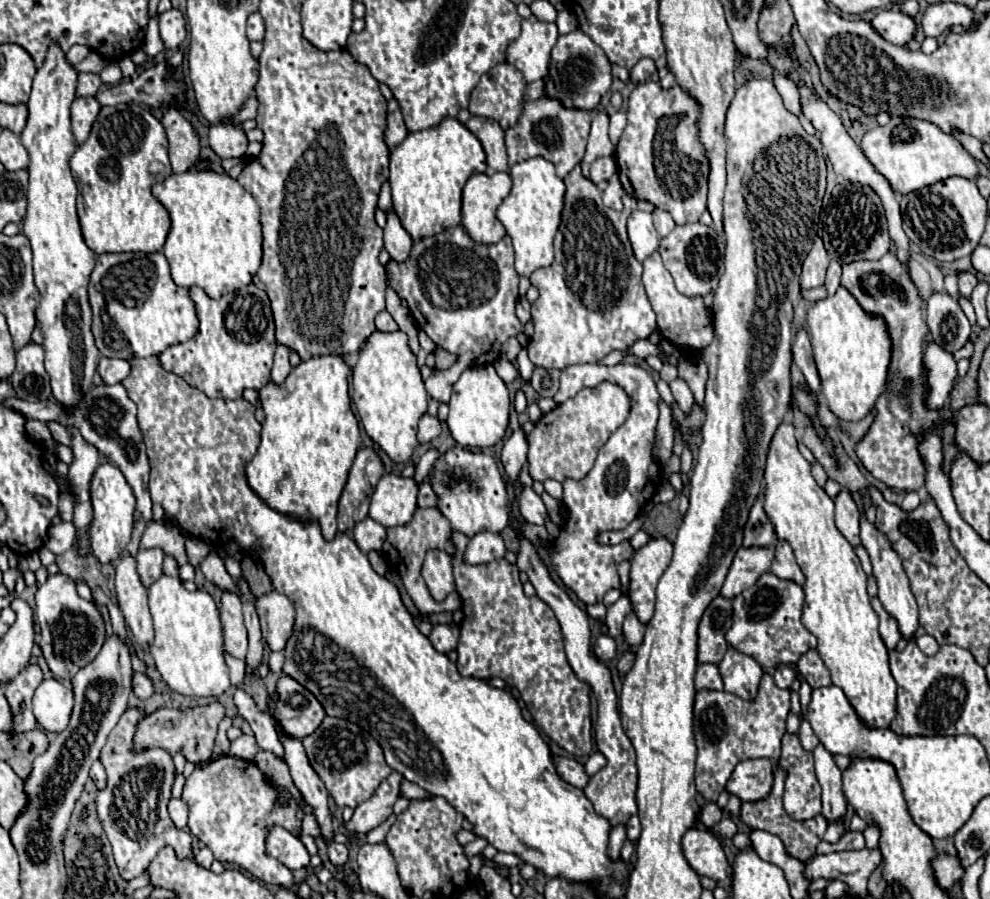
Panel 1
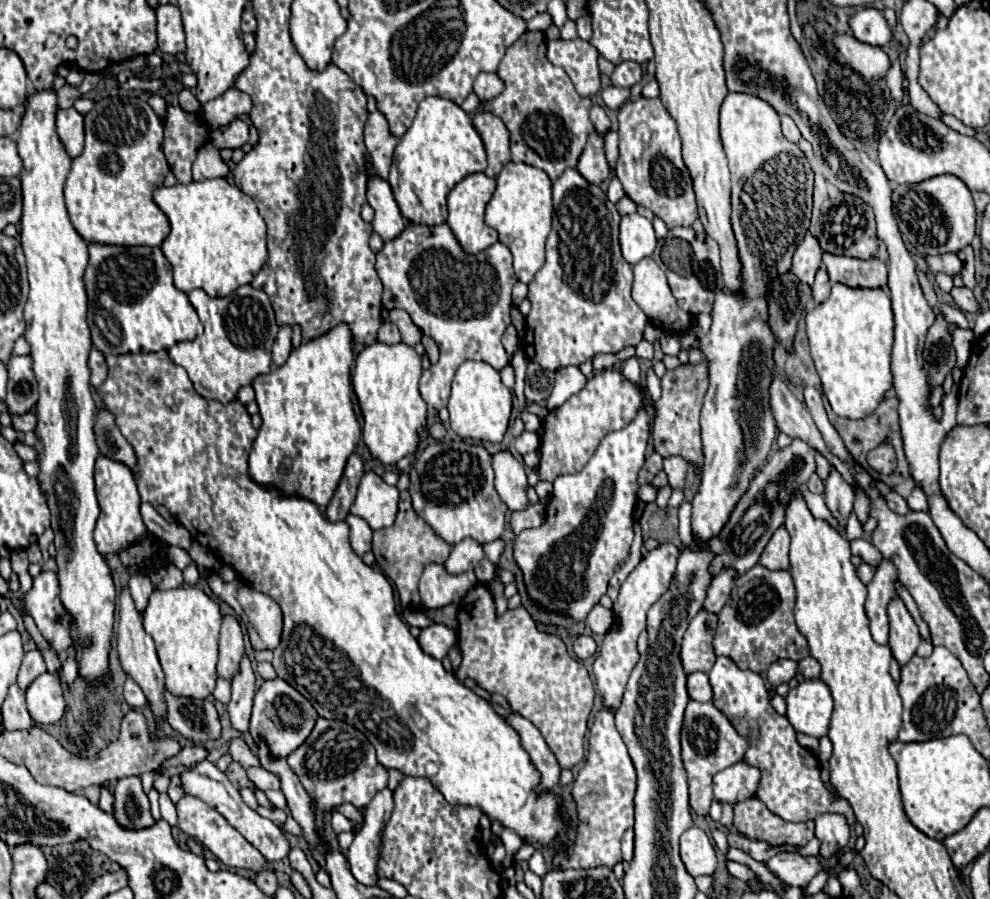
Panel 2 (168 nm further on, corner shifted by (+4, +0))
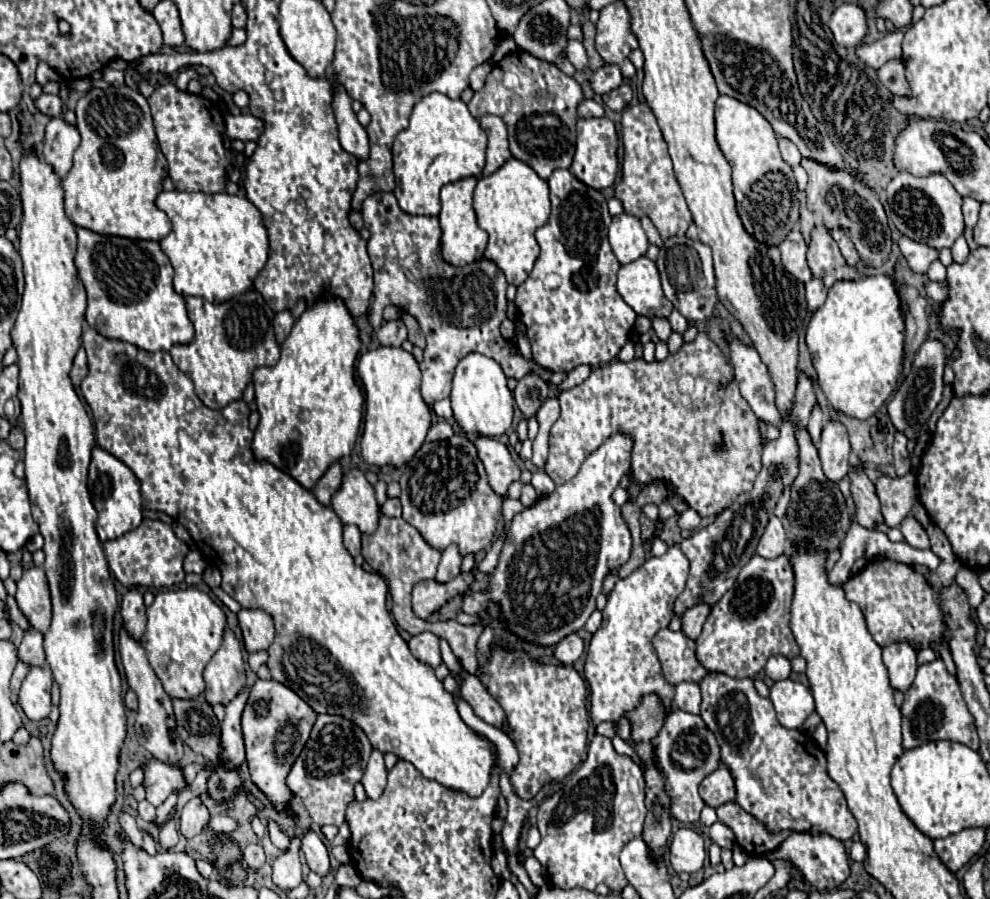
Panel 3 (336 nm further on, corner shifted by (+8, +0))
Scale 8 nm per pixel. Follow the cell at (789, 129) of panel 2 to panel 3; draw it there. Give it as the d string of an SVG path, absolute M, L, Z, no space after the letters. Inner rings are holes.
M779 138L779 150L781 150L781 156L783 156L791 166L795 166L795 164L801 162L799 148L797 148L791 140L787 140L787 138Z

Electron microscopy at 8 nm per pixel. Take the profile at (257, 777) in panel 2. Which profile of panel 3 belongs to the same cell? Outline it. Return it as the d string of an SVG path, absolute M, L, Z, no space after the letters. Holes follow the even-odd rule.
M317 716L305 748L285 778L289 790L303 800L315 824L343 824L347 804L355 800L355 784L363 778L371 750L373 748L359 726L343 720L343 716Z

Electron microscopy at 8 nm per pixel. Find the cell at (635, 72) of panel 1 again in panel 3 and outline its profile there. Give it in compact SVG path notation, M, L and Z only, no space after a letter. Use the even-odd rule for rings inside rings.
M605 64L603 68L599 68L593 78L591 78L591 88L597 92L597 94L607 94L611 90L615 90L617 86L621 86L623 82L623 74L621 74L621 68L615 66L615 64Z

